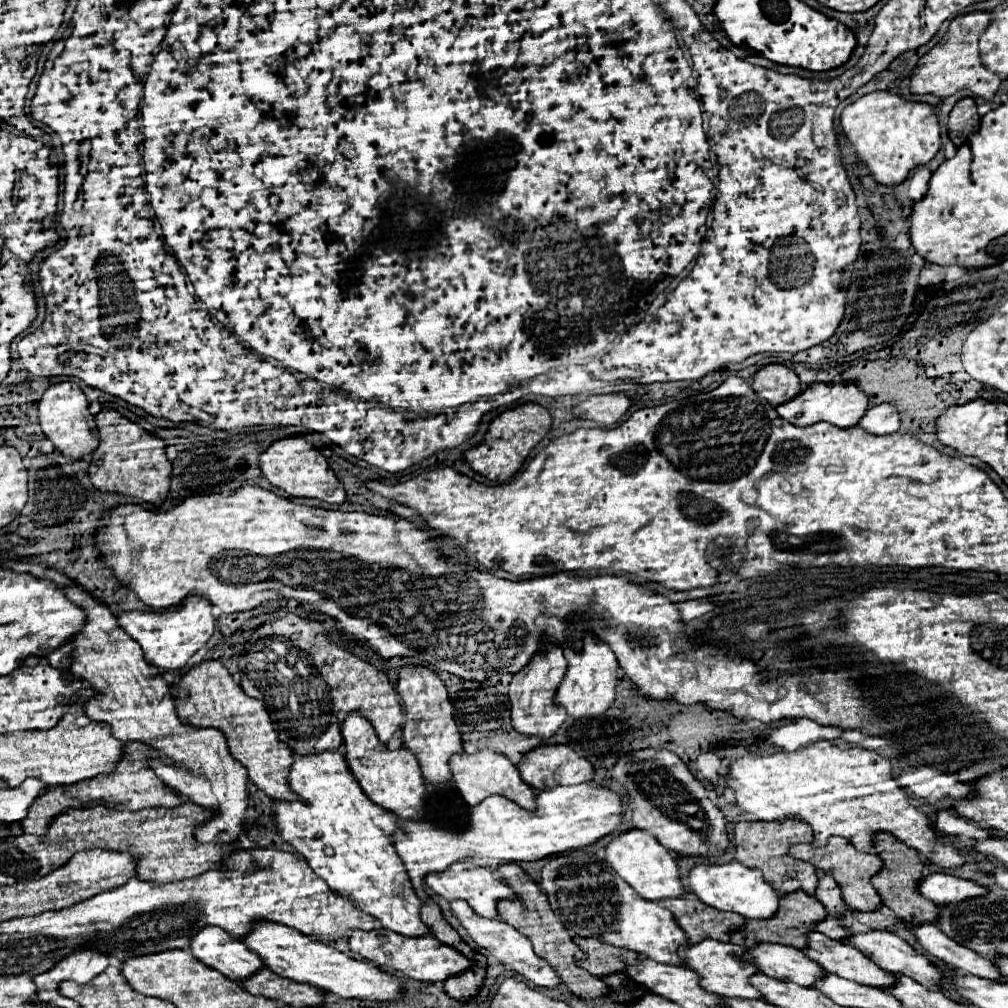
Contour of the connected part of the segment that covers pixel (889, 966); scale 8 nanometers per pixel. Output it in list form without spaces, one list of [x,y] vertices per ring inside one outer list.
[[[867,931],[867,933],[853,933],[849,937],[849,943],[853,947],[857,947],[863,955],[867,955],[875,965],[879,965],[881,969],[893,973],[893,975],[907,975],[911,979],[915,979],[921,985],[927,987],[937,987],[941,985],[943,979],[943,971],[937,969],[923,953],[917,953],[905,939],[901,939],[899,935],[891,933],[891,931]]]

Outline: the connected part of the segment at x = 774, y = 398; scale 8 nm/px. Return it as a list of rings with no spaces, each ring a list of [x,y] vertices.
[[[765,365],[755,373],[751,385],[755,393],[767,399],[773,407],[779,407],[801,393],[801,381],[797,373],[785,365]]]

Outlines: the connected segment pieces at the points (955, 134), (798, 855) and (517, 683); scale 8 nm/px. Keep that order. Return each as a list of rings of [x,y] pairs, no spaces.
[[[969,97],[961,99],[953,107],[953,111],[949,115],[949,125],[947,125],[949,127],[949,139],[953,141],[953,145],[961,147],[967,141],[967,137],[979,129],[979,121],[981,121],[981,117],[977,113],[975,101]]]
[[[831,837],[829,839],[829,845],[819,849],[819,847],[813,847],[813,845],[793,845],[791,851],[789,851],[791,857],[795,859],[801,859],[801,861],[807,861],[811,865],[815,865],[817,869],[821,869],[823,873],[829,873],[841,887],[843,891],[843,899],[845,903],[855,909],[855,911],[877,911],[883,903],[881,903],[881,897],[879,893],[873,889],[871,885],[871,877],[875,875],[875,871],[881,869],[883,861],[879,855],[875,853],[865,853],[865,851],[857,851],[847,839],[843,837]]]
[[[549,647],[545,655],[543,653],[535,655],[529,667],[513,675],[513,681],[509,685],[509,701],[511,701],[511,725],[517,733],[549,739],[561,729],[563,721],[567,719],[567,713],[563,707],[555,705],[553,699],[559,683],[563,681],[565,671],[567,671],[567,661],[563,657],[563,651],[559,647]]]

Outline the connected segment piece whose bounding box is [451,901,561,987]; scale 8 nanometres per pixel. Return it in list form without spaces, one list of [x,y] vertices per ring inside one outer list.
[[[453,901],[451,909],[457,915],[457,919],[461,921],[461,925],[467,929],[471,939],[479,947],[491,951],[491,955],[495,955],[503,965],[515,969],[519,975],[523,975],[525,979],[533,981],[539,987],[557,987],[561,983],[561,977],[553,971],[553,967],[533,951],[531,941],[525,935],[521,935],[515,927],[511,927],[509,923],[505,923],[501,919],[485,919],[485,917],[477,915],[465,901]]]

